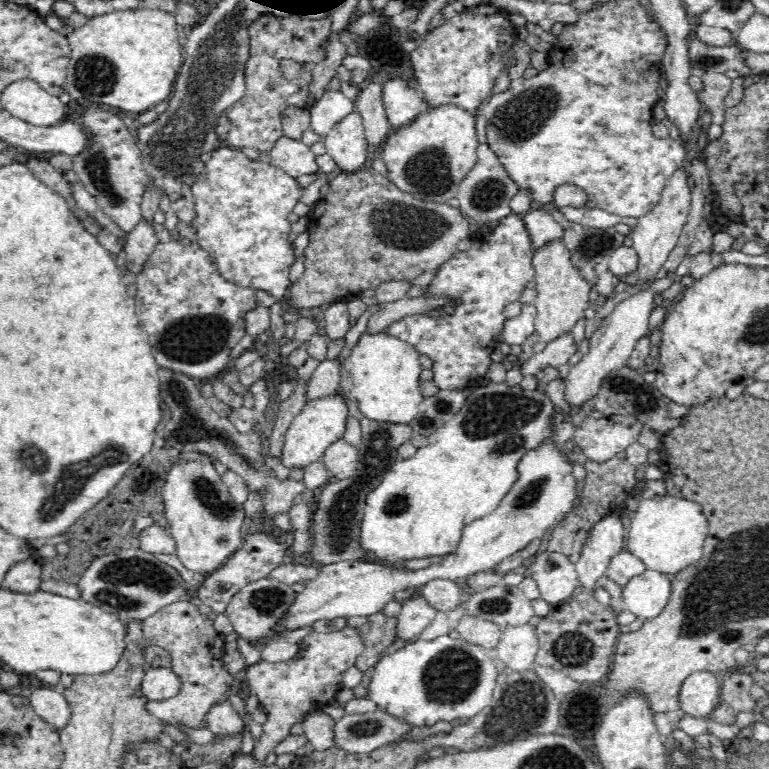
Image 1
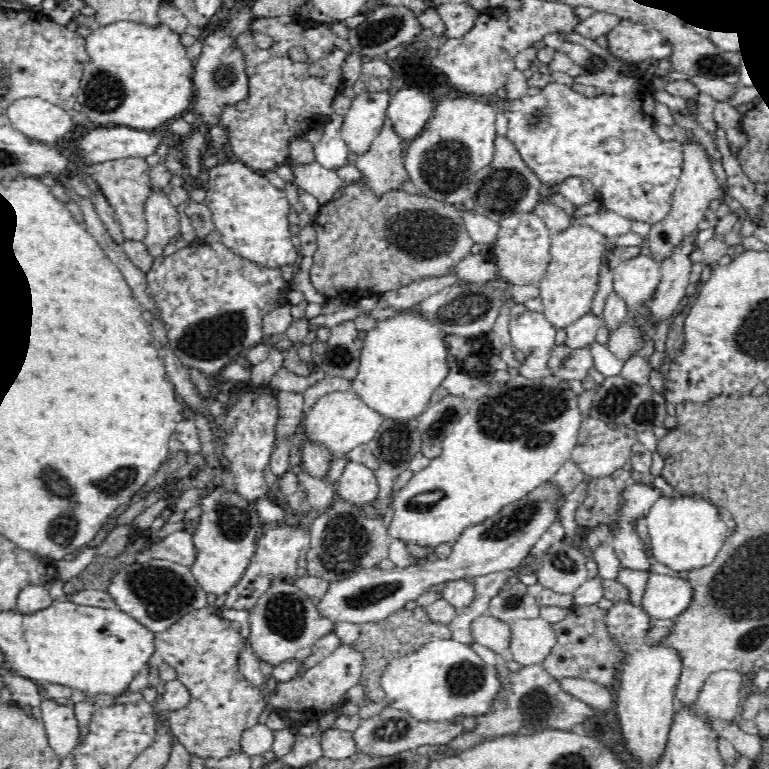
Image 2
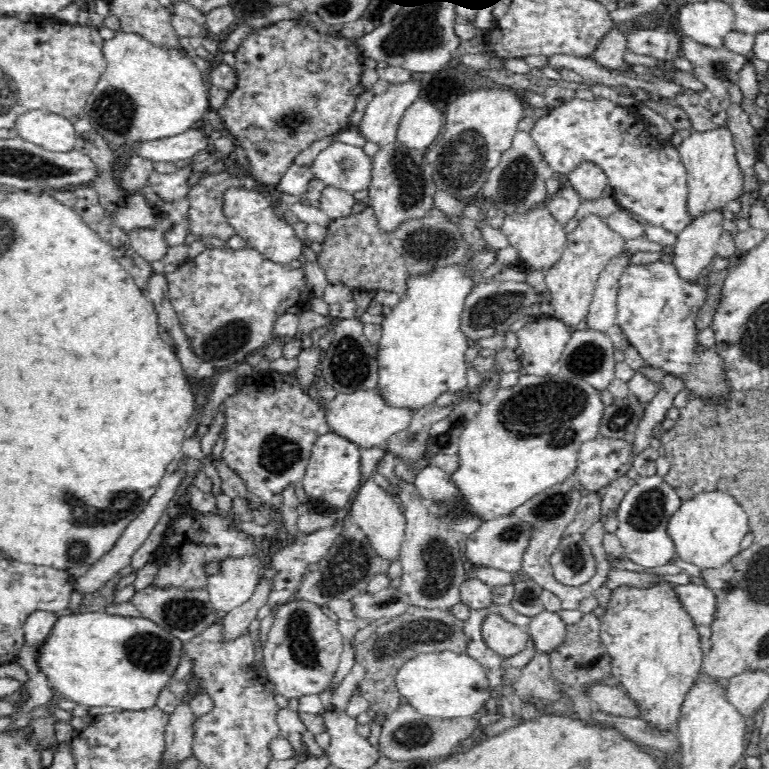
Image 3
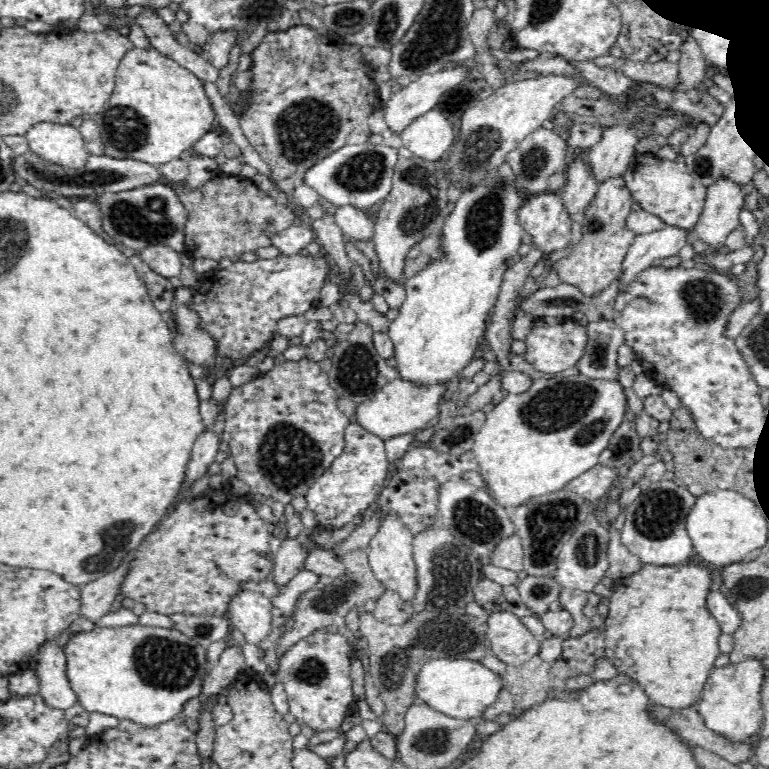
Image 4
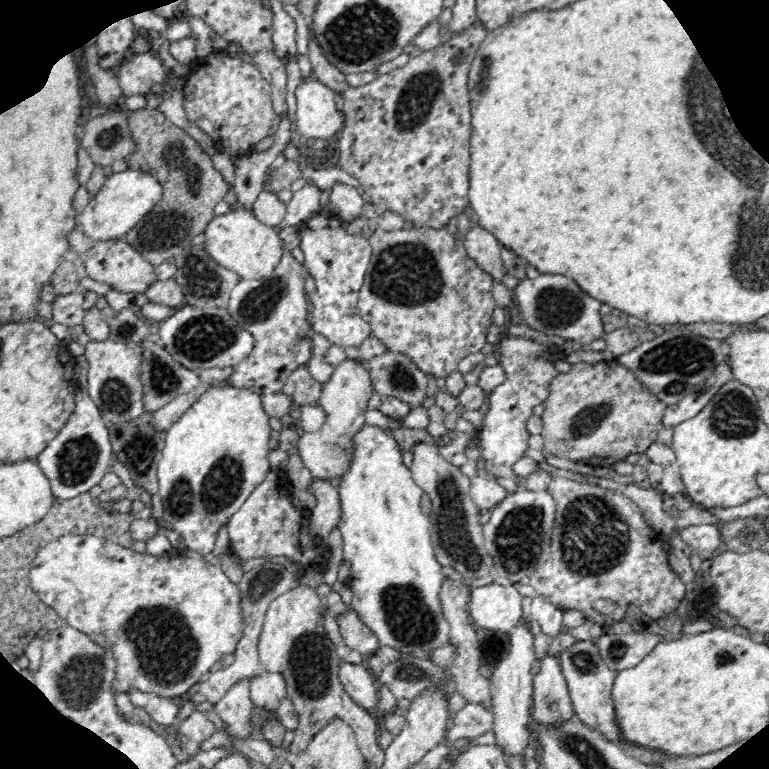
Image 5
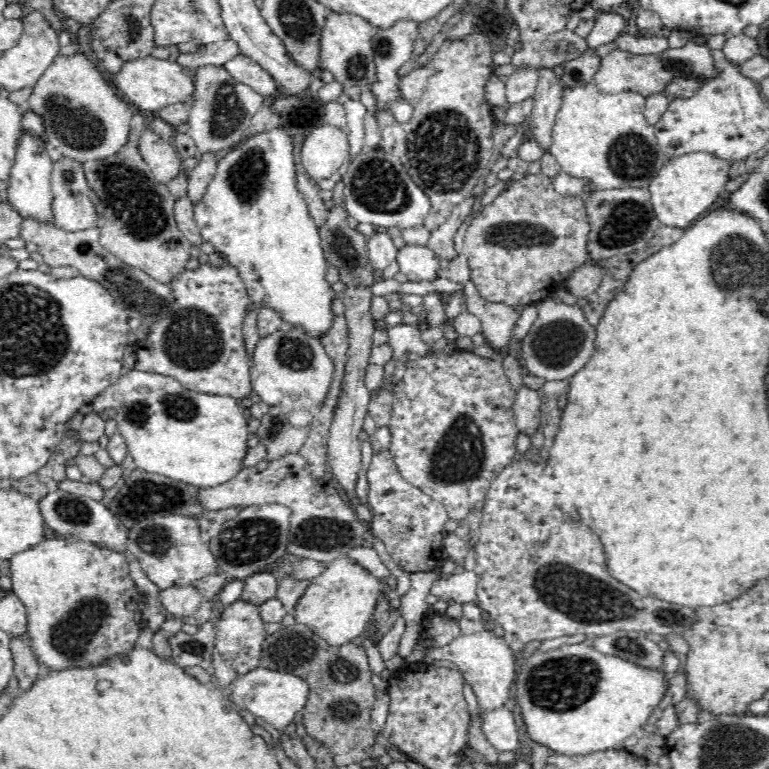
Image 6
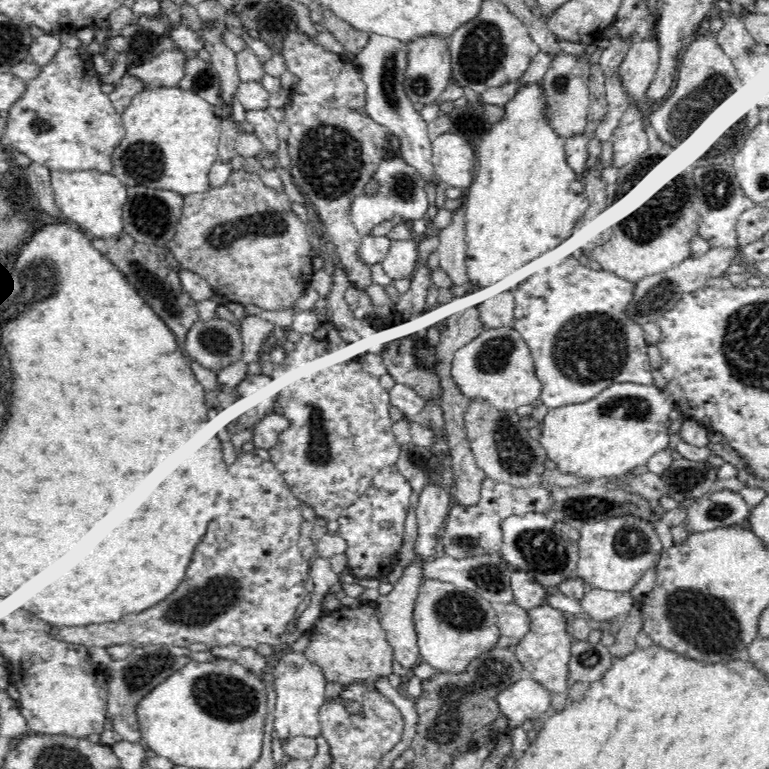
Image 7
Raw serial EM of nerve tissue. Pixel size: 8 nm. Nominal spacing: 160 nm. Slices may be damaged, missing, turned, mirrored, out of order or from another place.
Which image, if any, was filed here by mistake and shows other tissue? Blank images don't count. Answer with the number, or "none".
none

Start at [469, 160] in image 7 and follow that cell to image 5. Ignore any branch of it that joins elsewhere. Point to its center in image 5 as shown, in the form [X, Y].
[495, 606]

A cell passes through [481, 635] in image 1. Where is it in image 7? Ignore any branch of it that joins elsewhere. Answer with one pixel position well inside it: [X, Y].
[544, 651]

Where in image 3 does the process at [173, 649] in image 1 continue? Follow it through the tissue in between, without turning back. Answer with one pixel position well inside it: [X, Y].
[233, 739]

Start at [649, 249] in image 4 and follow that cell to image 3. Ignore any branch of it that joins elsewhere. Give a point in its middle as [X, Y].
[601, 316]

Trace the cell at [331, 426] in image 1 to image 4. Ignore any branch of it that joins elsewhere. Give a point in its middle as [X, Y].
[398, 409]

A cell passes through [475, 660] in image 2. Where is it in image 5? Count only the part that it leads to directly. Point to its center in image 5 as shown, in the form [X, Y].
[126, 198]

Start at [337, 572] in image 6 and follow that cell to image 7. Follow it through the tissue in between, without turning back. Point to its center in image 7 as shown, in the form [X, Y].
[452, 623]

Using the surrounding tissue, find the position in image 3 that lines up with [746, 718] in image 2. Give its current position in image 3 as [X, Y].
[746, 718]

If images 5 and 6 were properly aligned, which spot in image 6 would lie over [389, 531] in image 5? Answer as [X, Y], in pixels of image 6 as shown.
[296, 267]

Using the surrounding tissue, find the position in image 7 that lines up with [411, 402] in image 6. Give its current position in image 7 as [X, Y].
[359, 405]

